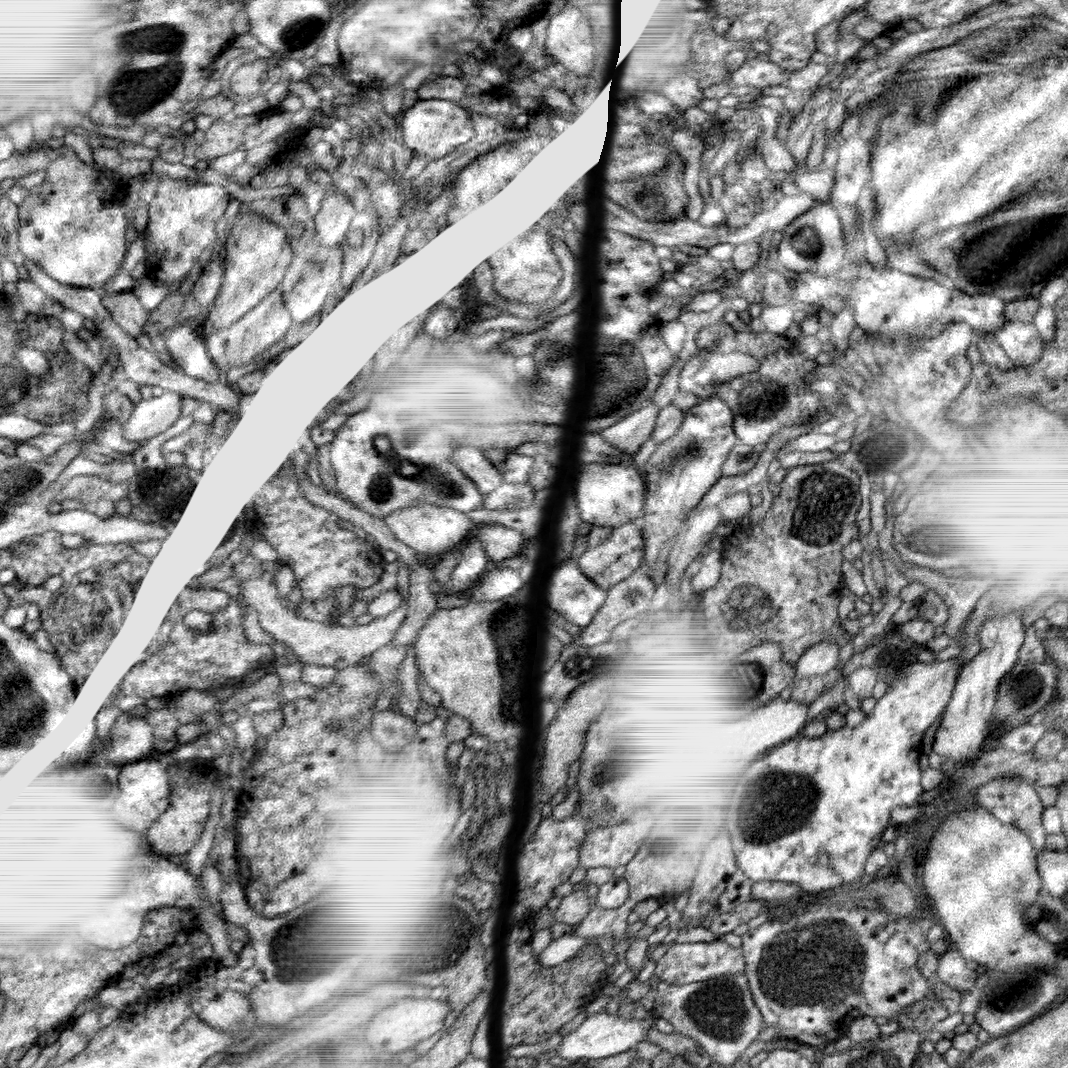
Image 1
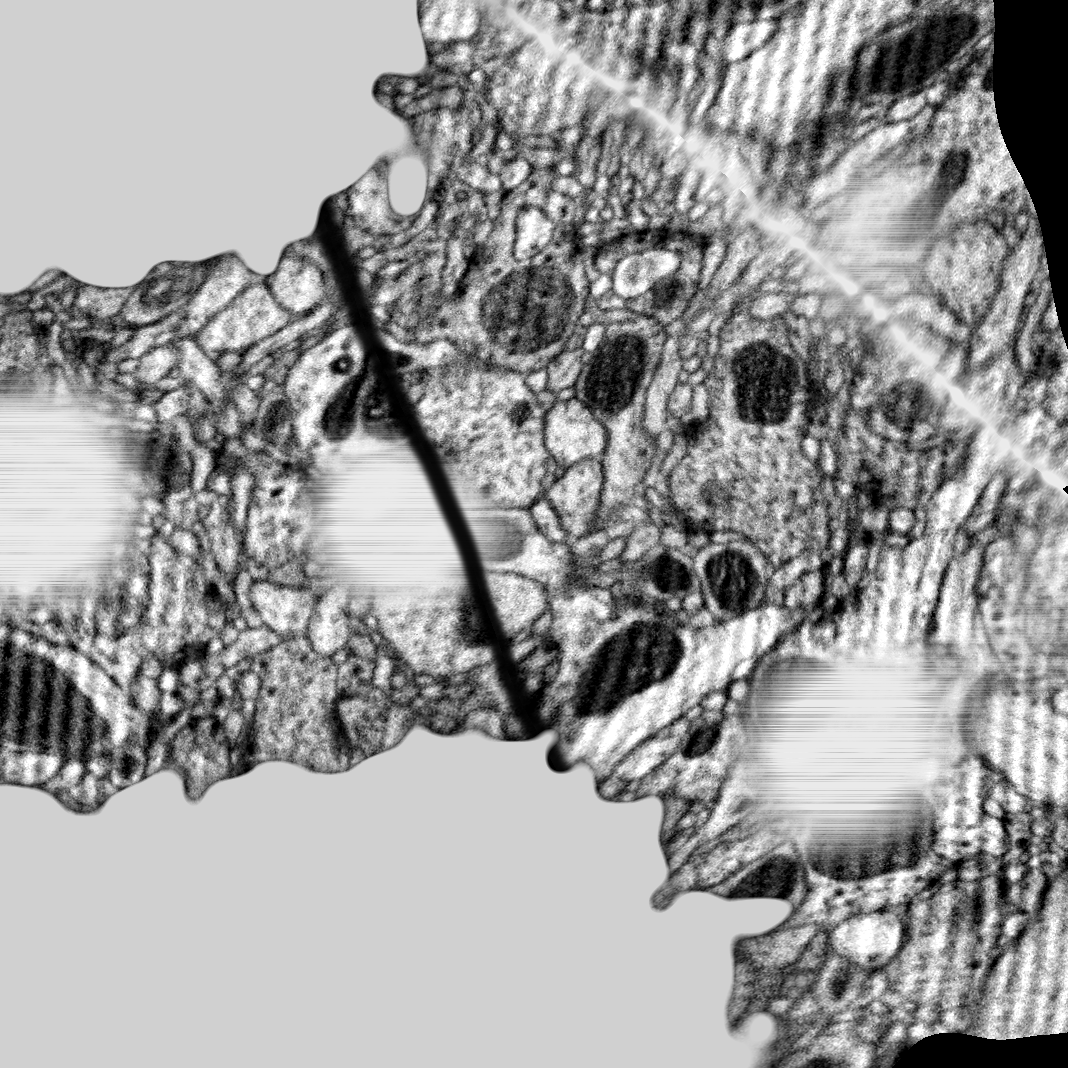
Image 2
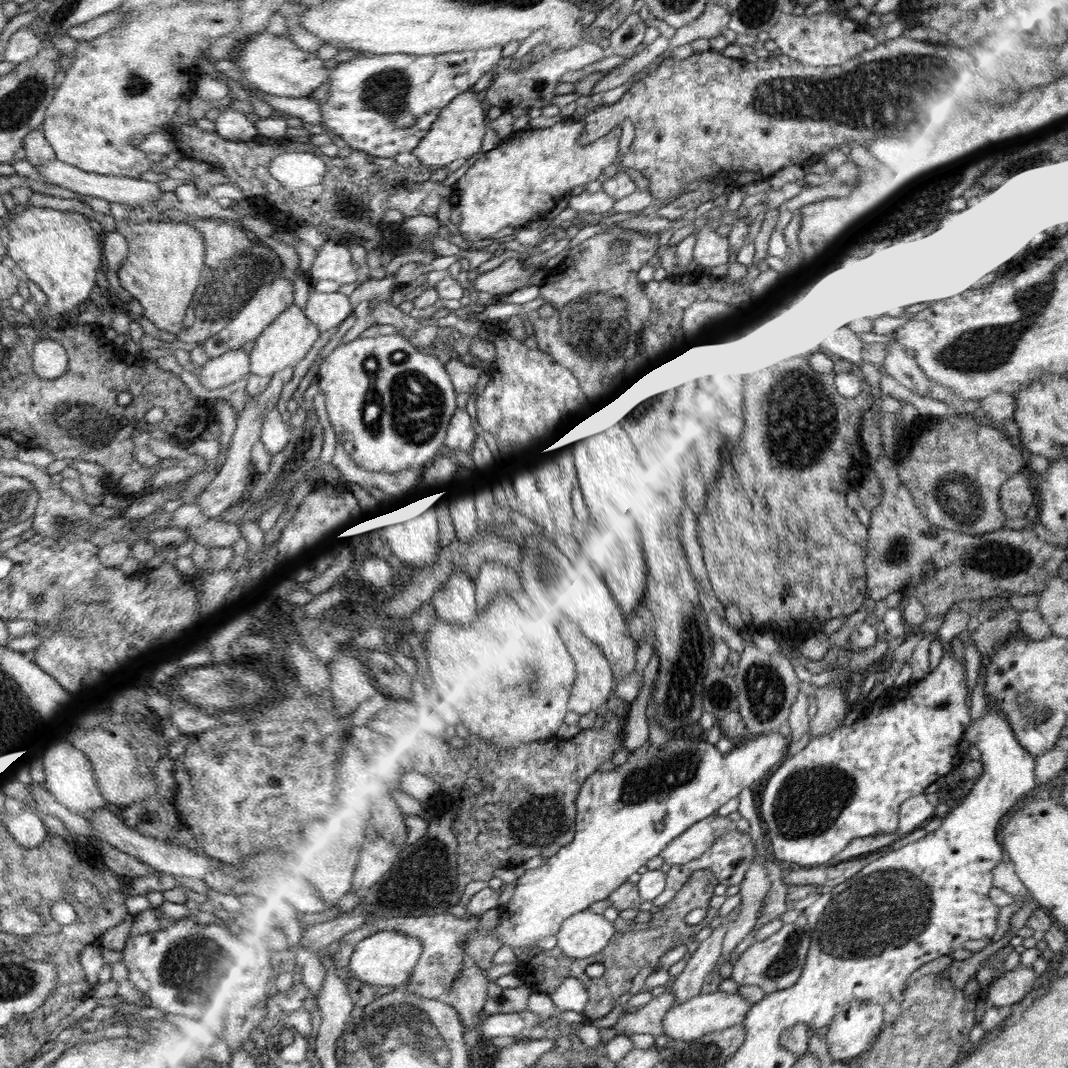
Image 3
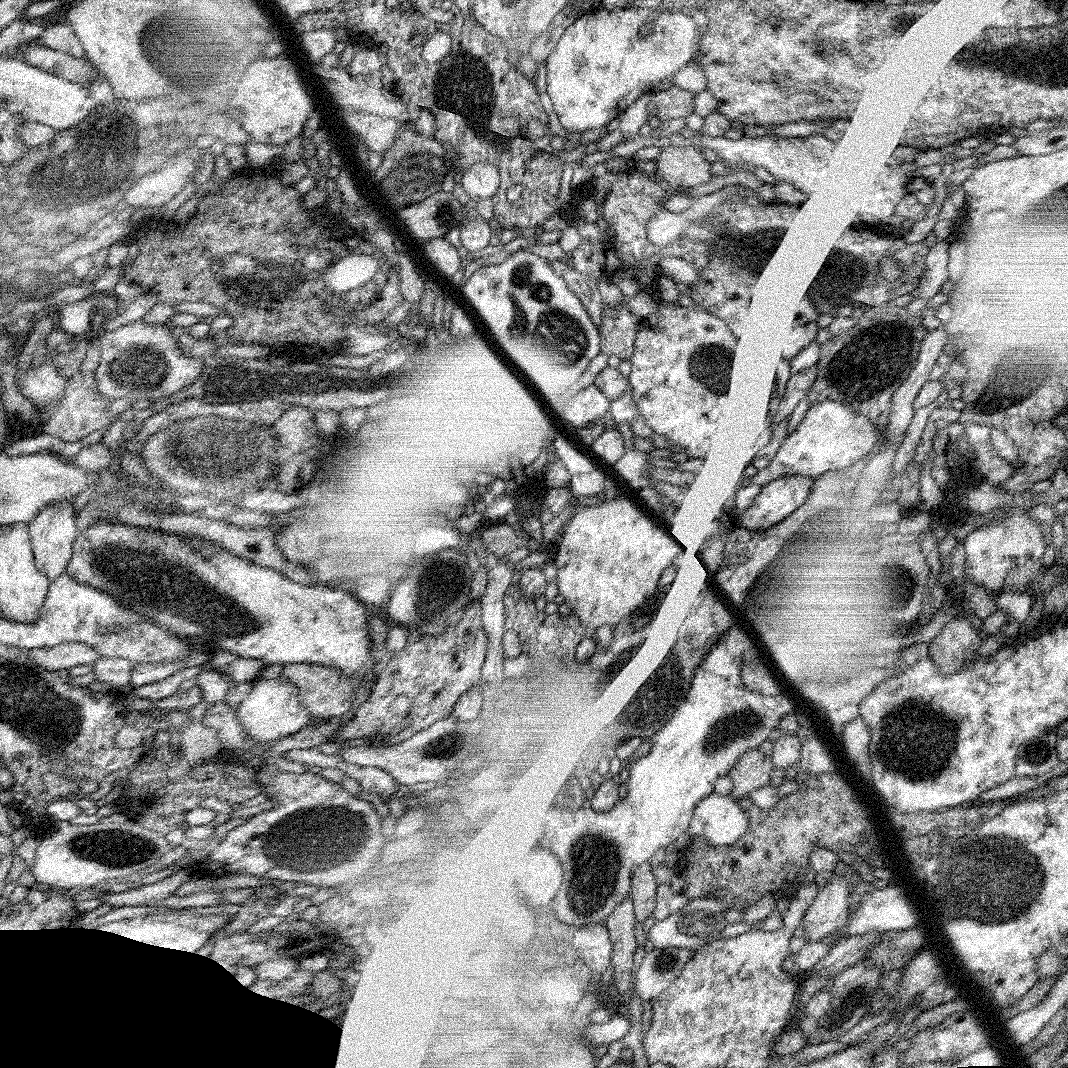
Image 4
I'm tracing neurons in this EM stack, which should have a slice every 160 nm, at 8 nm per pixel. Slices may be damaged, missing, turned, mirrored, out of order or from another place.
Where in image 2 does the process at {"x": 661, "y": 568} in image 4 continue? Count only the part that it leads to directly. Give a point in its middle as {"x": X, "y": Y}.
{"x": 460, "y": 608}

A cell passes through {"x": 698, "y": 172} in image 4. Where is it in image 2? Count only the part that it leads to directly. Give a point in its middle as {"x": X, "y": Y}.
{"x": 520, "y": 314}

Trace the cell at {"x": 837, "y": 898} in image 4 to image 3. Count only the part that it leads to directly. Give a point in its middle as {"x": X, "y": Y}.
{"x": 687, "y": 985}

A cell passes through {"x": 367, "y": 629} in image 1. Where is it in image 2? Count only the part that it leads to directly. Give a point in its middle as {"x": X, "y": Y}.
{"x": 286, "y": 610}

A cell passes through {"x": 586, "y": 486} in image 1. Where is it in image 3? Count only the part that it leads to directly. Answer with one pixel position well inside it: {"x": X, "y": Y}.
{"x": 606, "y": 459}

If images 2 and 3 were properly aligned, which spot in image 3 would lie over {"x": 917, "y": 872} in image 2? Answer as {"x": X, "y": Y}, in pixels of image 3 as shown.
{"x": 904, "y": 953}

